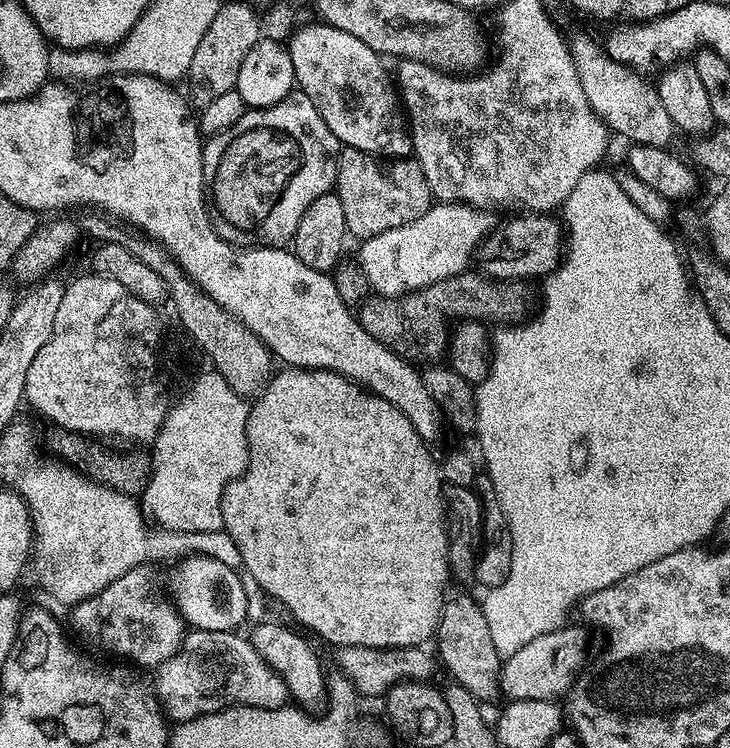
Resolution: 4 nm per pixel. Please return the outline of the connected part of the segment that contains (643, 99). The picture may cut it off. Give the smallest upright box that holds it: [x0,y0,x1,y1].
[570,38,676,148]

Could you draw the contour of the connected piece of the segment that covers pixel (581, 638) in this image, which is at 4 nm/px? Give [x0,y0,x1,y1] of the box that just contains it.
[500,626,588,701]

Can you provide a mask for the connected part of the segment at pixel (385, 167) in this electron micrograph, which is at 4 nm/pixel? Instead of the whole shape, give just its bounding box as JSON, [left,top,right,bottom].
[334,147,434,241]

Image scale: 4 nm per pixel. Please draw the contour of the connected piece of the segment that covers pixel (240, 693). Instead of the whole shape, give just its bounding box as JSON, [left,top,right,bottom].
[154,630,290,722]

